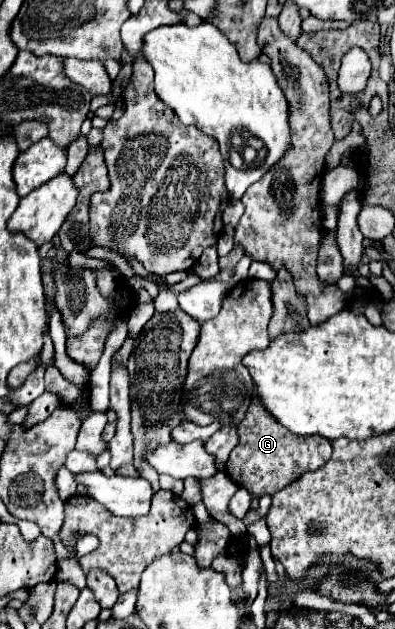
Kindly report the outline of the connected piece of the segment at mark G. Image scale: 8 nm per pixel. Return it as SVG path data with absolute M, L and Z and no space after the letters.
M253 401L247 409L245 419L239 423L239 445L229 455L227 475L247 491L255 495L273 495L279 489L295 483L303 473L323 467L331 457L331 441L319 435L299 437L281 427L259 401Z

